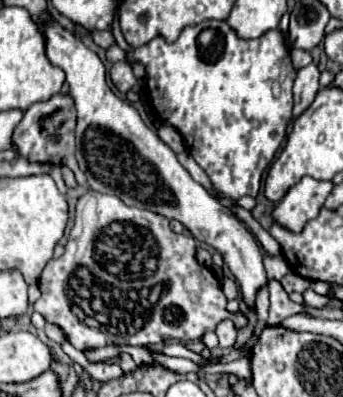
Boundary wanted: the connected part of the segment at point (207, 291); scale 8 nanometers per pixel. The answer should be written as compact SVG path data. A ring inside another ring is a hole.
M87 190L77 202L75 226L71 230L65 254L49 260L39 278L41 298L35 302L35 310L43 314L47 322L63 328L69 344L75 348L103 348L109 344L161 346L165 340L195 342L203 338L205 332L215 330L225 318L233 320L235 328L241 330L247 326L247 316L241 310L229 312L225 308L227 298L221 290L219 278L211 268L205 268L195 260L195 250L195 238L189 234L173 234L167 218L155 212L125 206L117 196ZM75 304L87 304L93 310L93 318L101 326L87 326L83 320L85 312L77 310Z

